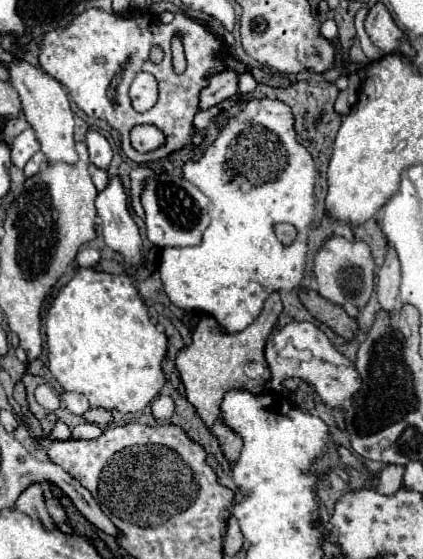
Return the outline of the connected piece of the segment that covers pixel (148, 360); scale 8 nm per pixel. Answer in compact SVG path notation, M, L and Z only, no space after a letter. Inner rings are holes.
M80 269L54 297L46 315L46 341L50 373L58 379L64 391L82 393L92 407L116 409L120 413L142 411L158 397L166 379L162 359L166 355L166 335L156 329L146 303L126 275L112 275L94 269Z

